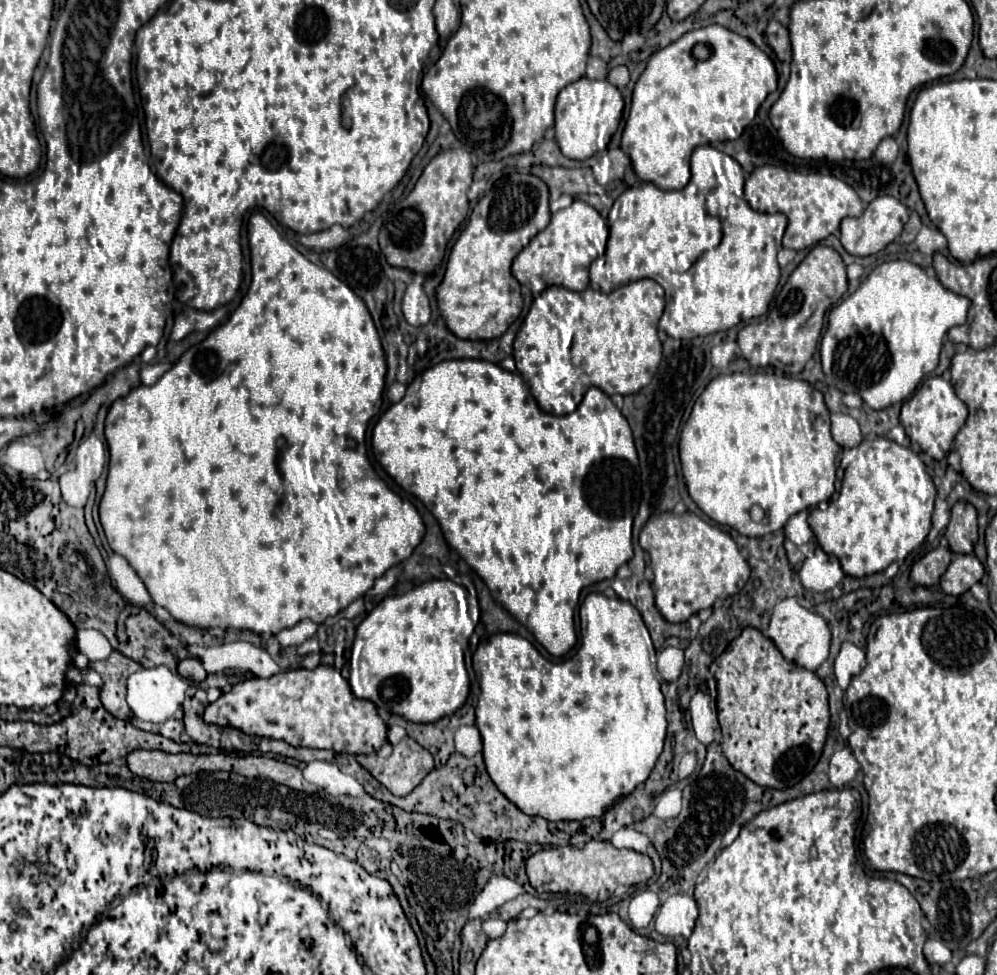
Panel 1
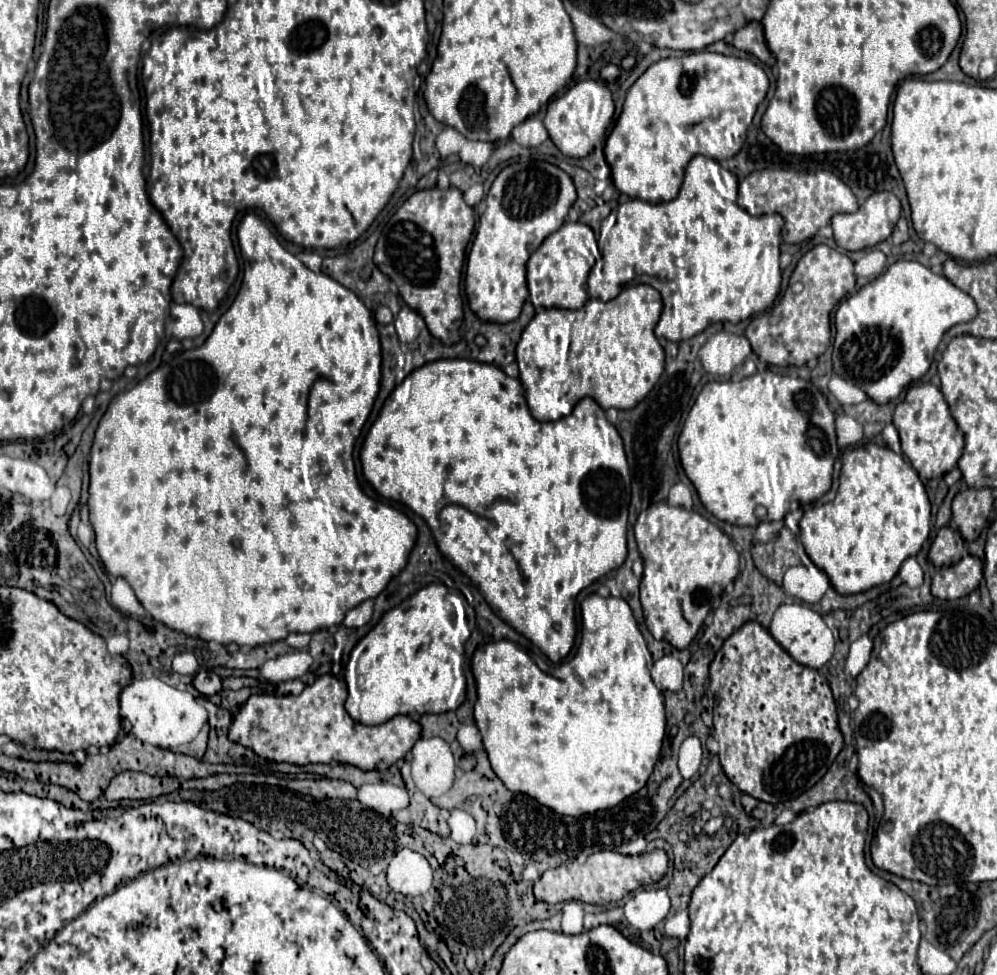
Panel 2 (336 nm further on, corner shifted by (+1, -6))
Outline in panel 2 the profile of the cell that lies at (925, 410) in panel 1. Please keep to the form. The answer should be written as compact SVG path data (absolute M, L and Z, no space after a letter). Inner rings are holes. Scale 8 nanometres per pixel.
M931 382L911 384L893 412L893 424L899 432L903 454L911 460L913 468L923 478L939 478L957 466L957 460L961 458L965 446L965 438L957 422L953 420L939 386Z

